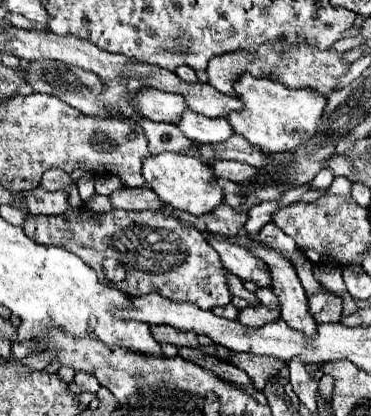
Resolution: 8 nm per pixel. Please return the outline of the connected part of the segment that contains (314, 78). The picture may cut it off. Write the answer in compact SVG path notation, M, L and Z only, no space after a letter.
M295 45L291 51L259 47L259 51L255 51L255 53L233 51L233 53L213 57L207 65L207 75L209 75L209 85L213 85L217 91L221 91L225 95L235 95L233 83L243 73L251 73L255 77L275 75L275 79L287 87L311 87L311 89L317 89L319 93L327 95L329 91L333 91L337 77L341 77L347 69L349 69L349 65L341 61L341 53L335 53L329 49L321 51L321 49L313 49L309 45Z

